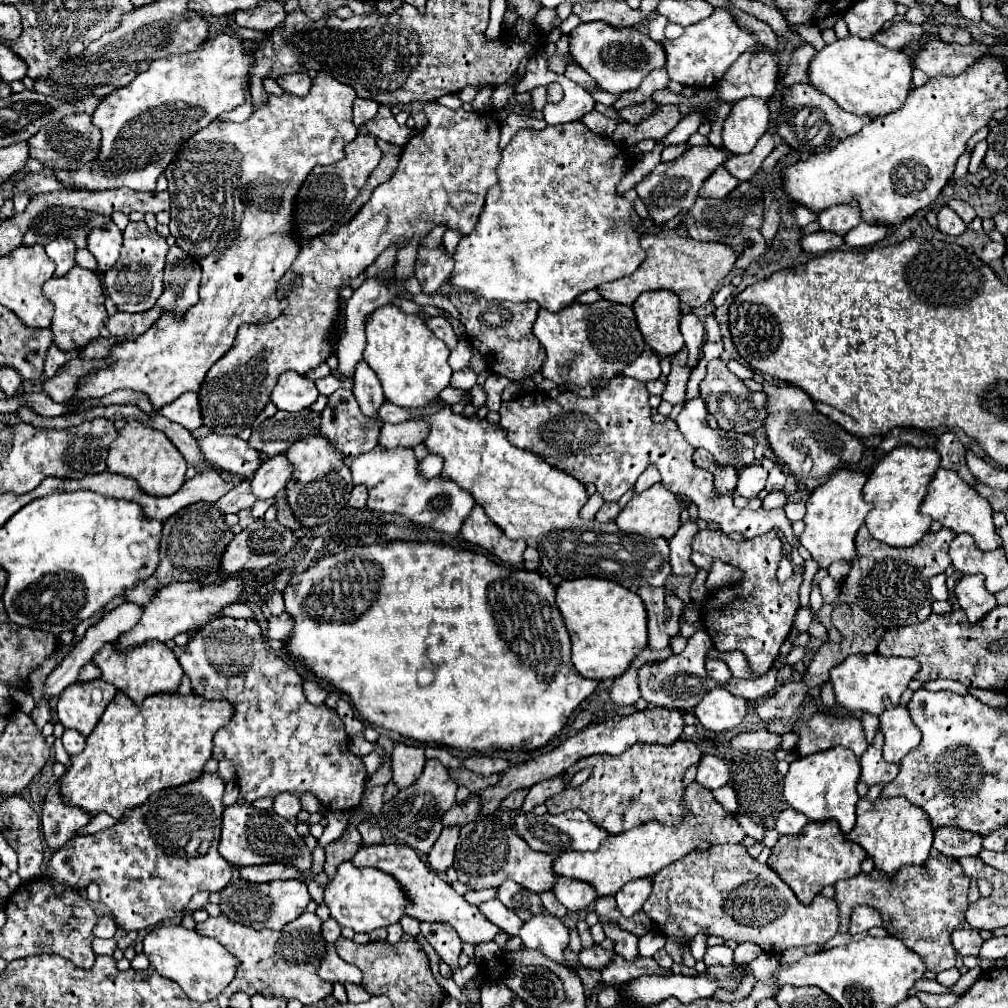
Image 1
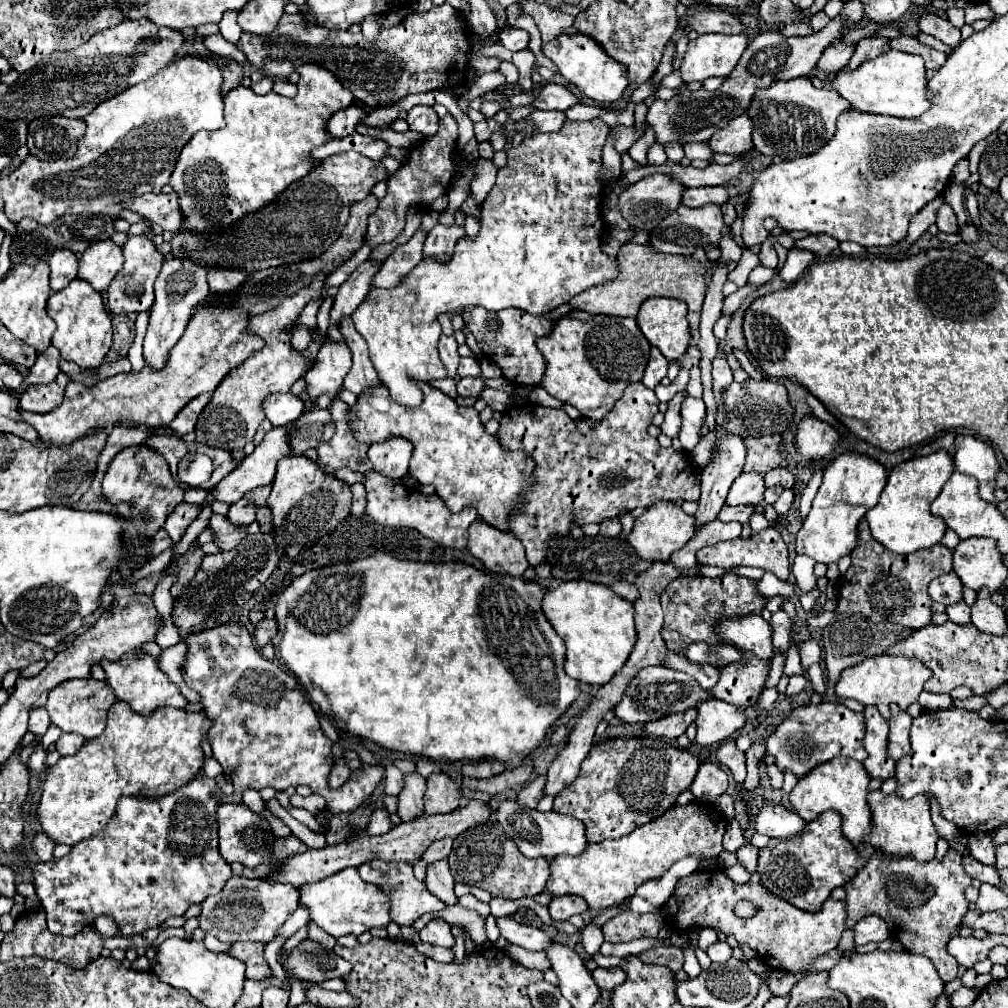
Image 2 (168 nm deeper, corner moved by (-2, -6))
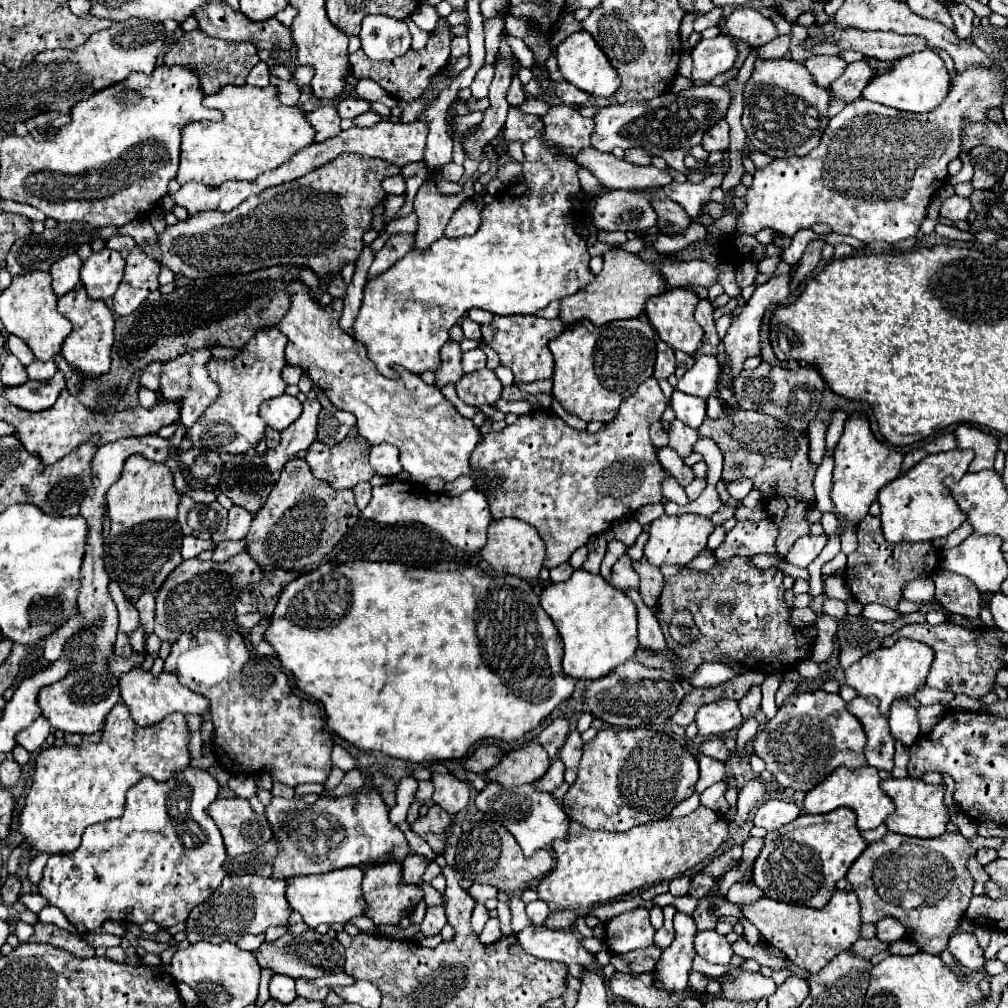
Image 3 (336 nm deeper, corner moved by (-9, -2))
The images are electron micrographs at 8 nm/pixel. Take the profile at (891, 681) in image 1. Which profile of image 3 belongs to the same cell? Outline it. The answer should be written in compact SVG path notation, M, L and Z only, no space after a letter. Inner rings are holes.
M898 639L892 647L880 647L880 649L872 651L870 655L862 657L858 663L850 665L844 671L846 683L862 697L868 697L868 695L878 697L878 701L880 701L878 711L882 715L888 715L894 699L902 699L904 695L914 695L918 685L924 685L924 679L930 671L930 663L934 657L932 653L934 651L930 651L930 647L926 647L920 641Z

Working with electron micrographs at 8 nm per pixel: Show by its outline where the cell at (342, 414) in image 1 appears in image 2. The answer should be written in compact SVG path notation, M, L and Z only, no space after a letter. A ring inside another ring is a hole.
M335 399L329 407L335 423L335 435L317 447L321 467L341 469L347 467L351 471L367 471L371 469L371 461L367 459L369 445L359 443L355 439L355 431L349 423L349 405L341 399Z

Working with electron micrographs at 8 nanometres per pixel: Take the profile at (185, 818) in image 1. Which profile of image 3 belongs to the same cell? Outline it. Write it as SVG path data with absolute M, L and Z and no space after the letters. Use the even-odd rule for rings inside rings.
M186 769L174 777L170 777L168 781L156 781L152 777L144 777L140 779L138 785L130 787L128 793L126 793L126 803L124 803L124 815L120 819L112 819L112 821L106 821L106 823L94 823L90 827L84 829L82 833L82 843L76 851L72 851L70 855L52 855L44 867L44 877L38 885L38 893L42 897L48 899L50 905L58 907L66 917L68 921L78 927L78 931L82 933L88 933L88 931L94 931L98 929L104 921L112 919L112 921L124 921L124 923L146 923L146 921L156 921L162 929L168 929L176 923L182 923L188 913L198 905L198 903L204 903L222 883L222 879L226 877L226 871L224 871L224 859L226 859L226 851L224 851L224 843L222 843L222 837L220 837L220 831L218 827L212 823L212 819L206 815L206 809L208 805L218 797L218 783L206 773L206 771L200 771L200 769Z

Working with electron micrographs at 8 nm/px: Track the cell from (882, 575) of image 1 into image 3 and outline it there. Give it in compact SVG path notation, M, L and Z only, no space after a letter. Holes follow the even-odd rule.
M874 501L868 515L858 523L858 549L848 555L848 565L844 579L852 591L852 597L860 603L878 603L890 609L896 609L902 599L902 587L922 575L930 575L938 561L928 561L928 555L936 553L932 543L888 543L880 527L880 505Z

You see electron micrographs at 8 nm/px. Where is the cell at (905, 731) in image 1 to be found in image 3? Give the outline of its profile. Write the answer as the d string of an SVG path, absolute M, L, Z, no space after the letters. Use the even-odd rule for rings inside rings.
M896 699L896 703L892 703L888 723L890 723L894 739L902 741L902 745L912 745L918 739L920 725L918 725L916 707L908 705L906 701Z

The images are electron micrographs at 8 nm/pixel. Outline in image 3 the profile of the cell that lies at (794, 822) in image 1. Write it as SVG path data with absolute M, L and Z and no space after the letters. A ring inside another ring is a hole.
M770 799L764 805L758 807L754 815L754 825L764 827L768 831L774 831L792 819L800 815L800 809L796 807L794 801L780 801L780 799Z

